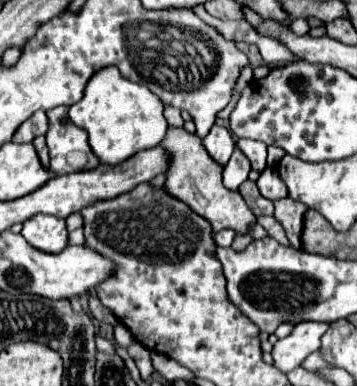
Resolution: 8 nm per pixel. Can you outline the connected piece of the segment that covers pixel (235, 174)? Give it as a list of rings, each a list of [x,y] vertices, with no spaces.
[[[234,148],[230,162],[224,166],[224,186],[230,190],[238,190],[238,186],[248,178],[248,172],[250,160],[238,148]]]

